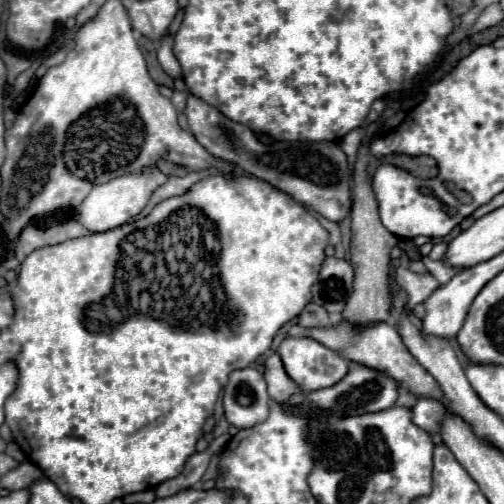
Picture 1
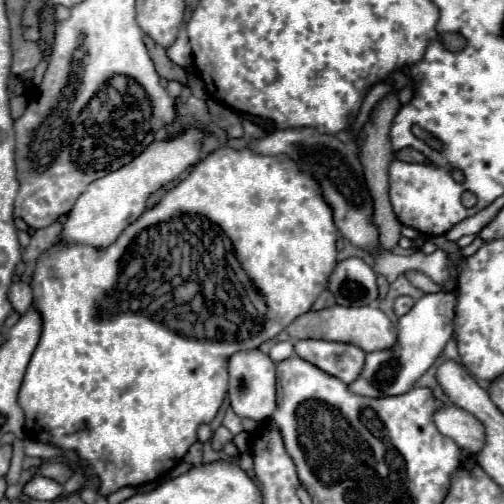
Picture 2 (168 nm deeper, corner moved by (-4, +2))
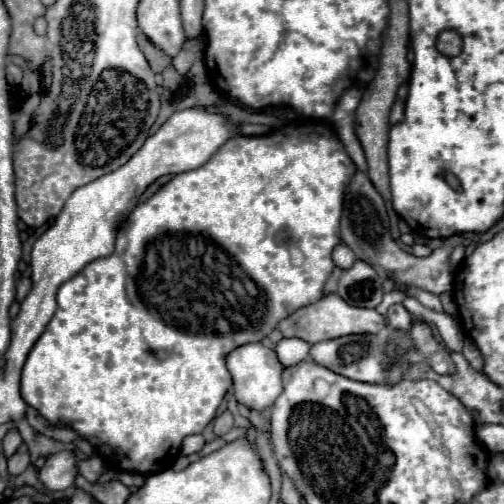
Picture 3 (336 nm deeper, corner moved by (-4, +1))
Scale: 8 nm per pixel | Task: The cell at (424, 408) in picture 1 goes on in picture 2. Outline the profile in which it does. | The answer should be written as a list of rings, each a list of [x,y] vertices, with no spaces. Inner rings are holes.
[[[441,406],[435,412],[435,424],[441,434],[453,438],[463,450],[477,454],[485,446],[485,426],[461,408]]]

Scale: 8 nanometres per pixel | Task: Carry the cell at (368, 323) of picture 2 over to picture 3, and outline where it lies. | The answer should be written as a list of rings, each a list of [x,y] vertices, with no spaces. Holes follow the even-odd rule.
[[[333,293],[327,297],[321,297],[313,305],[297,309],[293,315],[289,315],[287,319],[283,319],[279,323],[279,331],[283,333],[283,337],[299,337],[311,345],[325,341],[325,339],[337,339],[343,335],[365,335],[365,333],[377,335],[385,327],[387,327],[385,317],[381,313],[377,313],[375,309],[357,309],[357,307],[341,301],[341,297],[337,297]]]

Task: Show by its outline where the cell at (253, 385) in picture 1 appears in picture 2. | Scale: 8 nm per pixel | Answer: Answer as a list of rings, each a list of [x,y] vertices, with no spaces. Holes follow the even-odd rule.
[[[261,350],[233,354],[229,358],[229,400],[237,416],[267,420],[275,410],[275,362]]]

